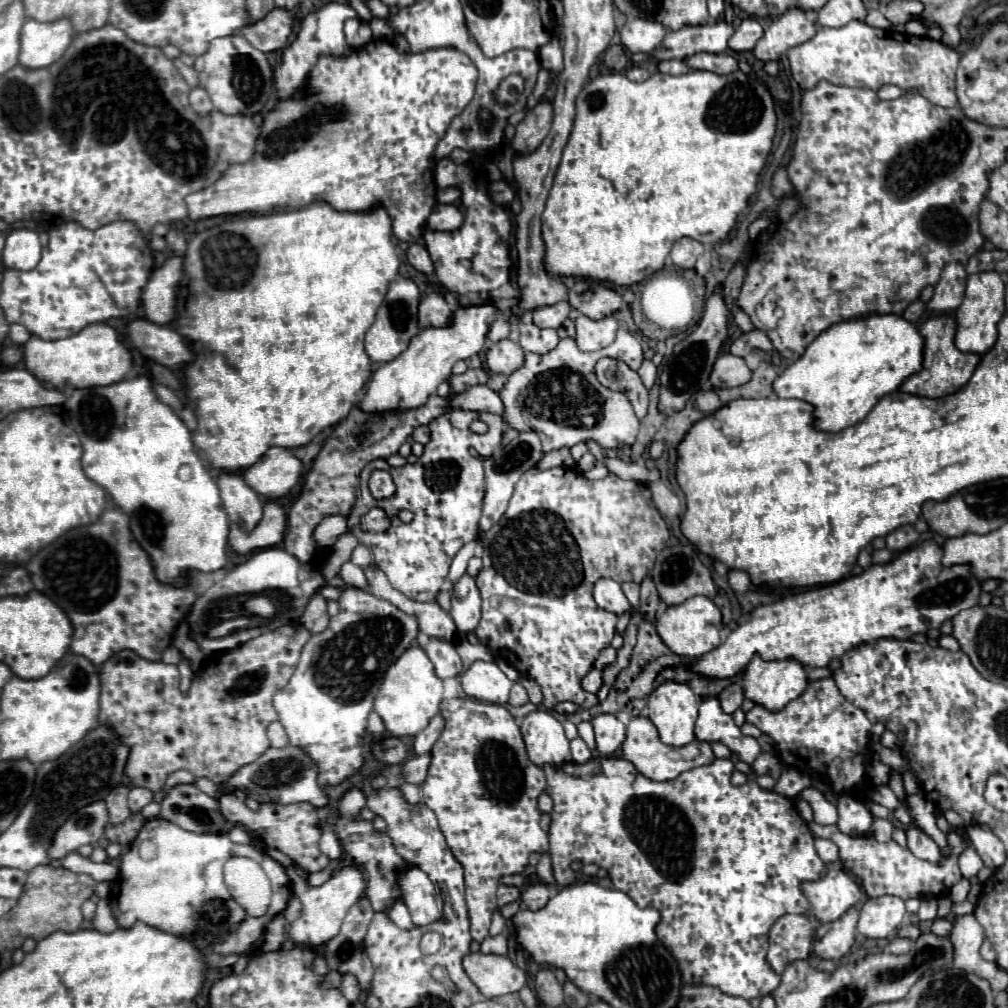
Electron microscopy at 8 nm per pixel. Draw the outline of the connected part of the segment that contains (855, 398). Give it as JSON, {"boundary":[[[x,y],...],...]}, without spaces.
{"boundary":[[[874,314],[874,316],[868,316],[868,318],[858,318],[858,320],[850,320],[850,322],[840,322],[840,324],[836,324],[836,326],[830,326],[828,330],[824,330],[824,332],[808,346],[808,350],[804,352],[804,356],[798,358],[794,364],[790,364],[790,366],[776,378],[776,382],[774,382],[774,394],[776,394],[778,398],[798,398],[798,400],[804,400],[804,402],[812,404],[812,406],[814,406],[814,426],[816,426],[818,430],[824,430],[824,432],[840,432],[840,430],[844,430],[844,428],[848,428],[848,426],[854,426],[856,422],[862,422],[862,420],[866,418],[866,414],[874,408],[874,404],[876,404],[882,396],[894,392],[910,374],[918,372],[920,368],[922,368],[922,336],[920,336],[918,328],[916,328],[914,324],[910,324],[910,322],[906,322],[902,316],[894,316],[894,314],[878,316],[878,314]]]}

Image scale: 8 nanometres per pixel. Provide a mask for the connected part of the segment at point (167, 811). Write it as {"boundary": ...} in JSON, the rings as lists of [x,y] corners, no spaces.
{"boundary":[[[176,784],[162,800],[160,818],[190,832],[224,832],[226,820],[218,810],[218,800],[206,796],[196,784]]]}

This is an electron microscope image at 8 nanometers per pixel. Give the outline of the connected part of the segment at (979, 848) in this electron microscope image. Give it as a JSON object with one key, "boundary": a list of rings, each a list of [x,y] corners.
{"boundary":[[[968,826],[968,838],[986,868],[996,870],[1006,862],[1004,844],[990,830],[982,830],[980,826]]]}

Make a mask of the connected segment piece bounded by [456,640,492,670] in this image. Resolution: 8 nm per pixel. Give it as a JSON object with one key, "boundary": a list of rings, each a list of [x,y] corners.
{"boundary":[[[460,640],[456,644],[456,652],[460,654],[462,658],[462,664],[464,664],[464,670],[468,670],[468,666],[472,666],[474,662],[478,660],[492,660],[492,652],[486,652],[486,648],[480,644],[480,646],[472,646],[468,644],[466,640]]]}

